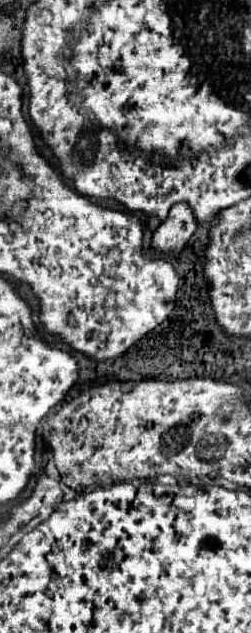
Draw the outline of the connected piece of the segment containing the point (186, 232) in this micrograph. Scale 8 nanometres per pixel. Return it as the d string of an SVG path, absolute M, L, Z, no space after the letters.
M186 202L174 204L166 216L166 220L156 228L152 236L152 248L158 252L178 254L188 244L192 234L196 232L198 220Z

